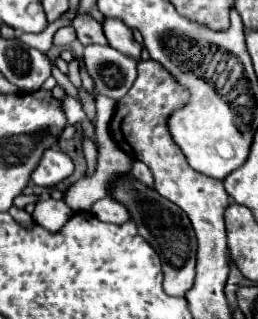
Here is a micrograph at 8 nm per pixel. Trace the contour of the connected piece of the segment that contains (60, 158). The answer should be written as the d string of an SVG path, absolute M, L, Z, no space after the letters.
M48 149L42 157L42 161L38 163L36 171L32 173L32 181L40 187L52 187L64 179L68 179L74 171L74 163L72 159L56 149Z

